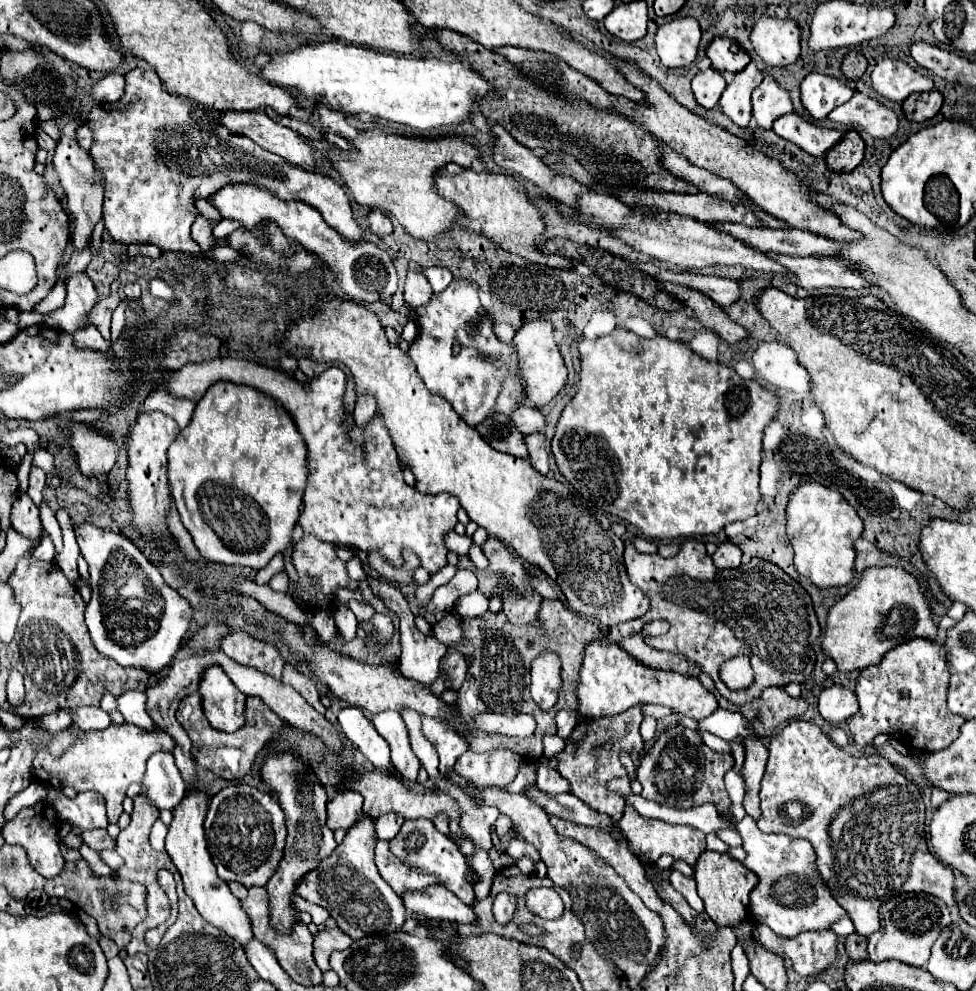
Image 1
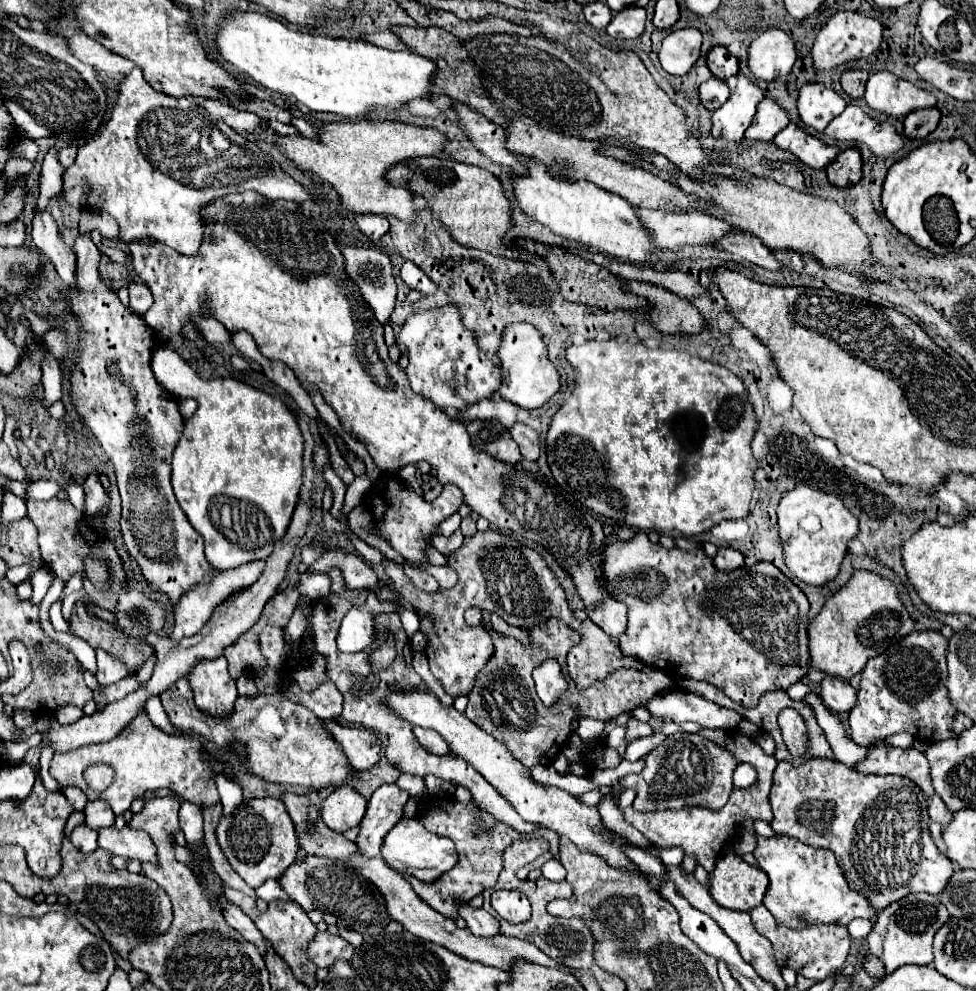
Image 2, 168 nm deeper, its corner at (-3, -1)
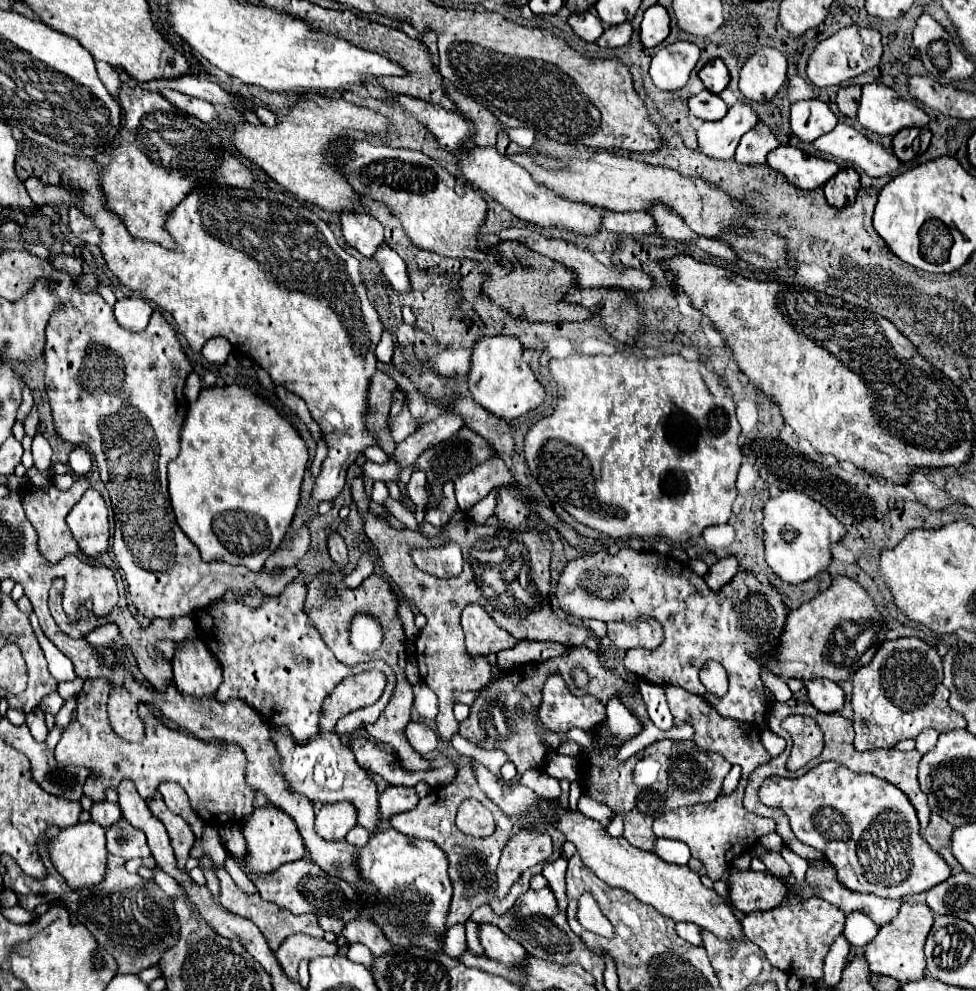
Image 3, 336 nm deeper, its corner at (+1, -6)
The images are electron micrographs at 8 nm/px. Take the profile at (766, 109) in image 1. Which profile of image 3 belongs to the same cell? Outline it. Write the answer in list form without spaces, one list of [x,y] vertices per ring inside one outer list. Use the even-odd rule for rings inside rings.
[[[757,122],[757,126],[741,138],[735,160],[741,164],[765,164],[765,156],[777,146],[779,140],[771,132],[771,128],[763,122]]]

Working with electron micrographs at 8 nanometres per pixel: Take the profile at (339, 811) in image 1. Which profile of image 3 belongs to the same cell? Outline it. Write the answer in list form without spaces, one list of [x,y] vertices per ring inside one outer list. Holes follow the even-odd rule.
[[[345,800],[325,804],[315,818],[317,834],[325,840],[345,840],[347,832],[355,824],[357,824],[357,812],[353,810],[353,804]]]

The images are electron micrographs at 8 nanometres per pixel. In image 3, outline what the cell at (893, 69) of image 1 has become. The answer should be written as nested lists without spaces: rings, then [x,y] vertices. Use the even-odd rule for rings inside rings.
[[[865,84],[857,120],[863,128],[889,136],[911,126],[923,128],[929,116],[917,104],[903,100],[893,88],[885,84]]]

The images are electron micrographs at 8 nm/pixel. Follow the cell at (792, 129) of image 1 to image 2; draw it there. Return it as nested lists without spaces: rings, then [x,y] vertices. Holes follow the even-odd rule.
[[[789,123],[775,139],[773,143],[779,149],[785,149],[793,153],[801,163],[805,163],[811,169],[825,169],[829,163],[835,161],[839,149],[821,143],[817,137],[805,133],[797,125]]]

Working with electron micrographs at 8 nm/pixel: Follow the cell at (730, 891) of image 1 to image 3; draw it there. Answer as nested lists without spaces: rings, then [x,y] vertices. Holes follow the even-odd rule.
[[[731,866],[727,876],[729,886],[729,904],[743,914],[757,910],[771,910],[779,906],[787,894],[787,888],[781,880],[767,872],[739,870]]]

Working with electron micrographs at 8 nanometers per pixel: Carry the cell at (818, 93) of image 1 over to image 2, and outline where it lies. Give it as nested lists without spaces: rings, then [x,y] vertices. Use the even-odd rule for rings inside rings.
[[[807,83],[799,91],[799,117],[807,127],[817,131],[823,131],[837,115],[843,113],[845,107],[845,99],[841,99],[833,89],[827,89],[823,83]]]

